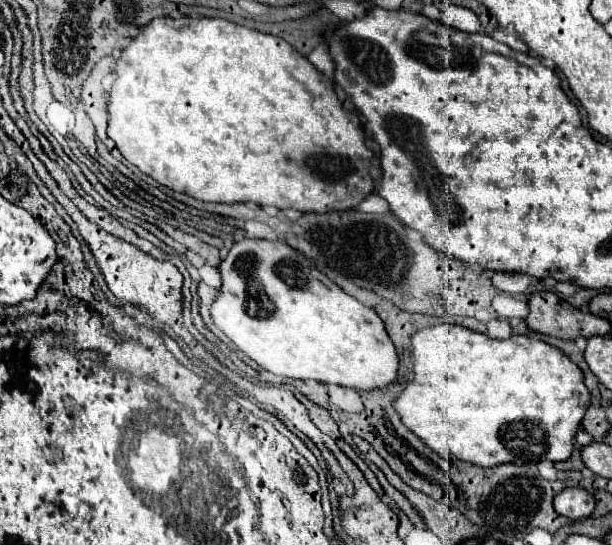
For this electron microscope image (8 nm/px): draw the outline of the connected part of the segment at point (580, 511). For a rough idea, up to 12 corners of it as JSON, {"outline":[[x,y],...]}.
{"outline":[[565,488],[553,506],[561,516],[591,516],[595,498],[583,488]]}

